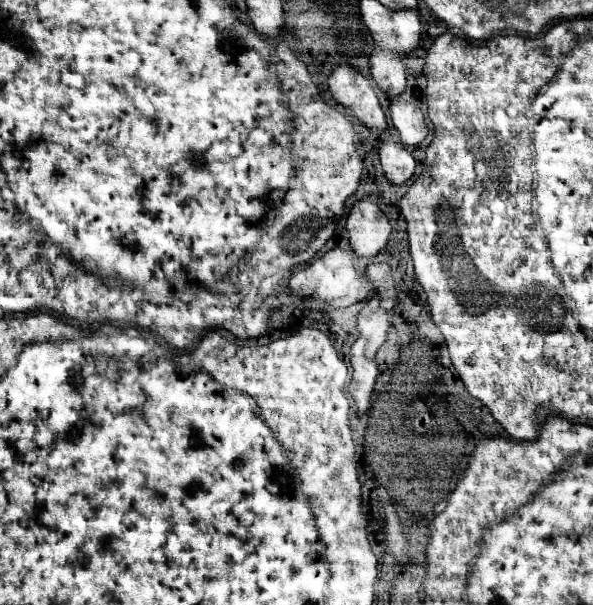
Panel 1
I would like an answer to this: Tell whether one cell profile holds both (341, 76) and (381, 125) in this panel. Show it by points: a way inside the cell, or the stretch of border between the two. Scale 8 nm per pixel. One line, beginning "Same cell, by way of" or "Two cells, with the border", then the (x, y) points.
Same cell, by way of (345, 89), (373, 122)

